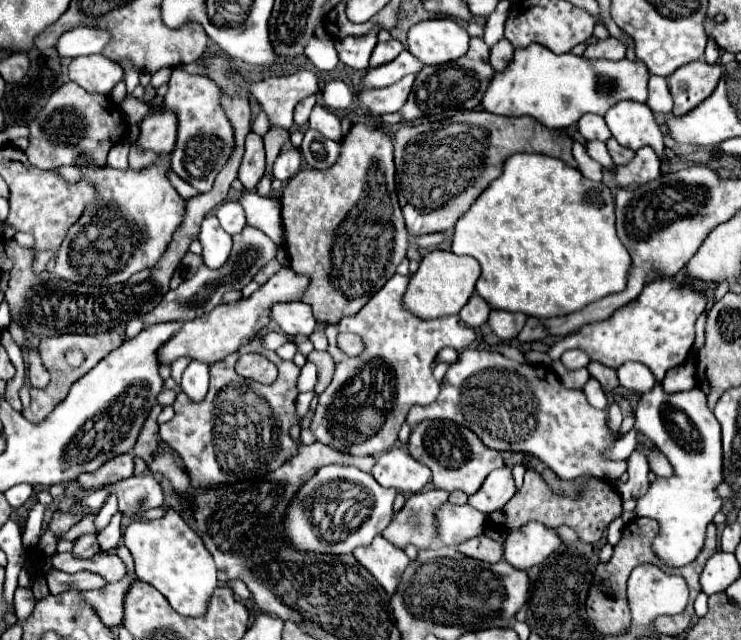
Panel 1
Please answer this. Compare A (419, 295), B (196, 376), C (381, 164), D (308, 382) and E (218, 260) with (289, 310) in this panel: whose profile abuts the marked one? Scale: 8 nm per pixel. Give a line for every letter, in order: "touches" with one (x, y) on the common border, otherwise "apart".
A: apart
B: apart
C: touches (311, 310)
D: apart
E: apart

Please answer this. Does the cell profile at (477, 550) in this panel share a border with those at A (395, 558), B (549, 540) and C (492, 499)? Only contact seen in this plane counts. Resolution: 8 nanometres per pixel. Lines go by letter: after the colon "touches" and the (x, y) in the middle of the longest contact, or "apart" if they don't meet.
A: apart
B: touches (503, 550)
C: apart

